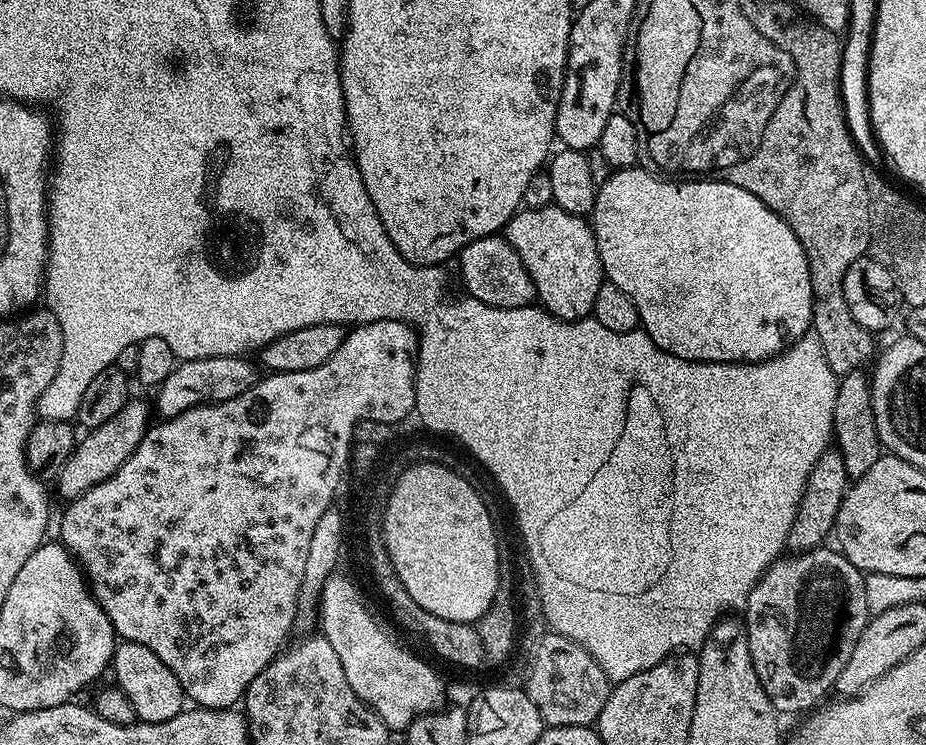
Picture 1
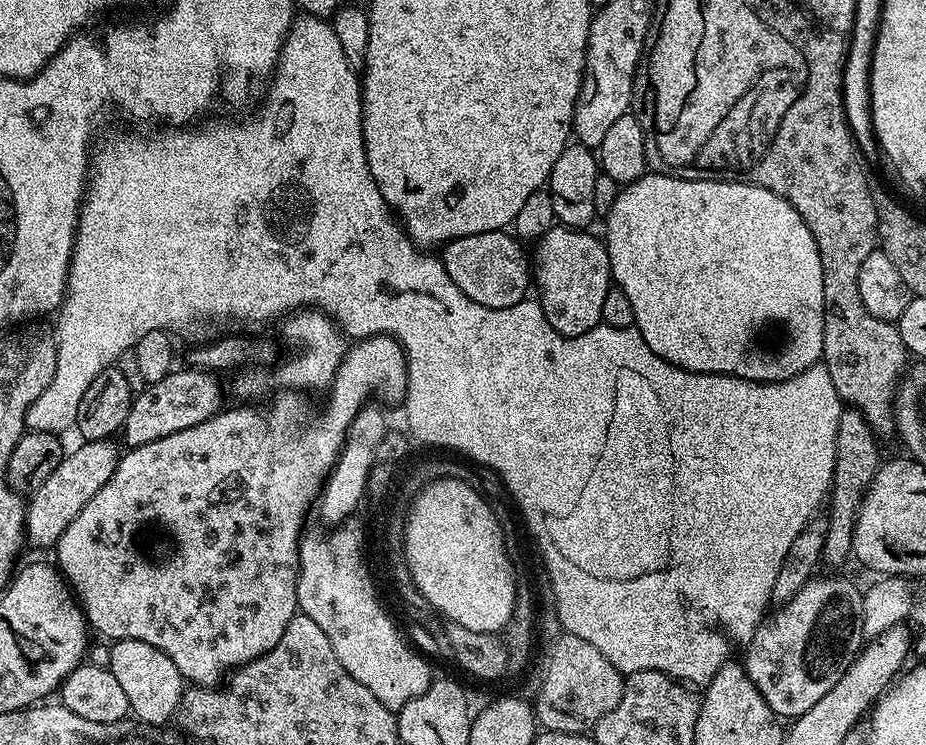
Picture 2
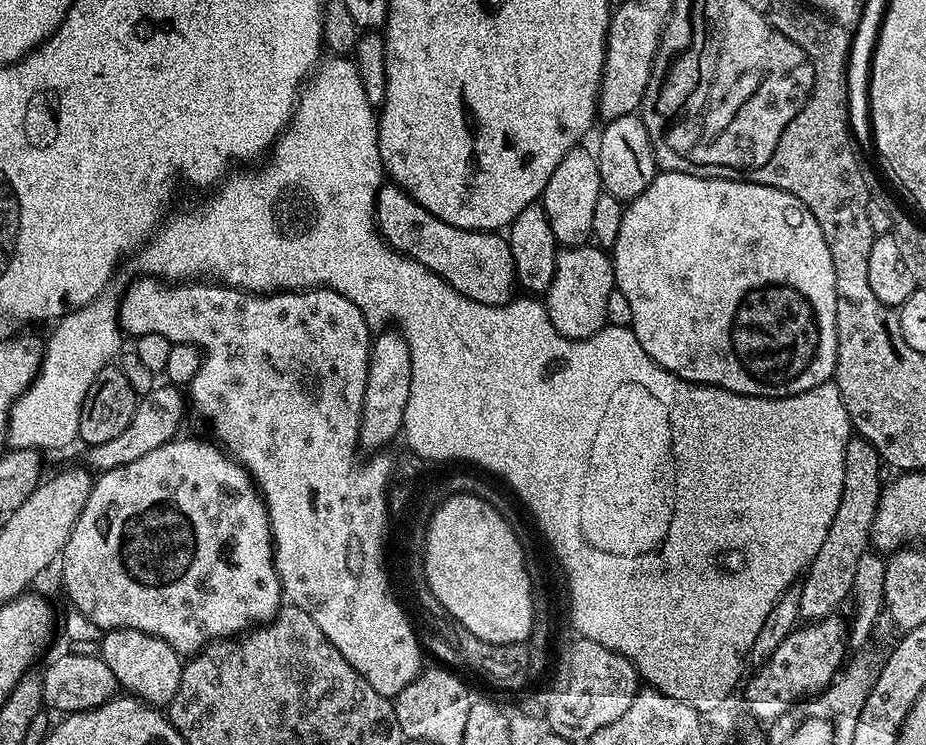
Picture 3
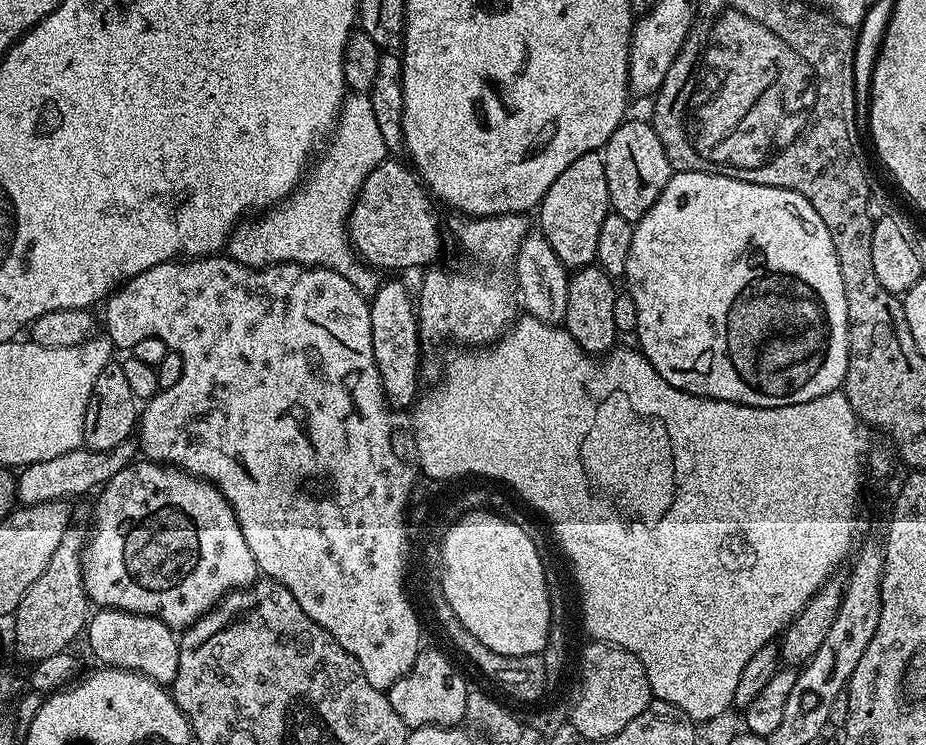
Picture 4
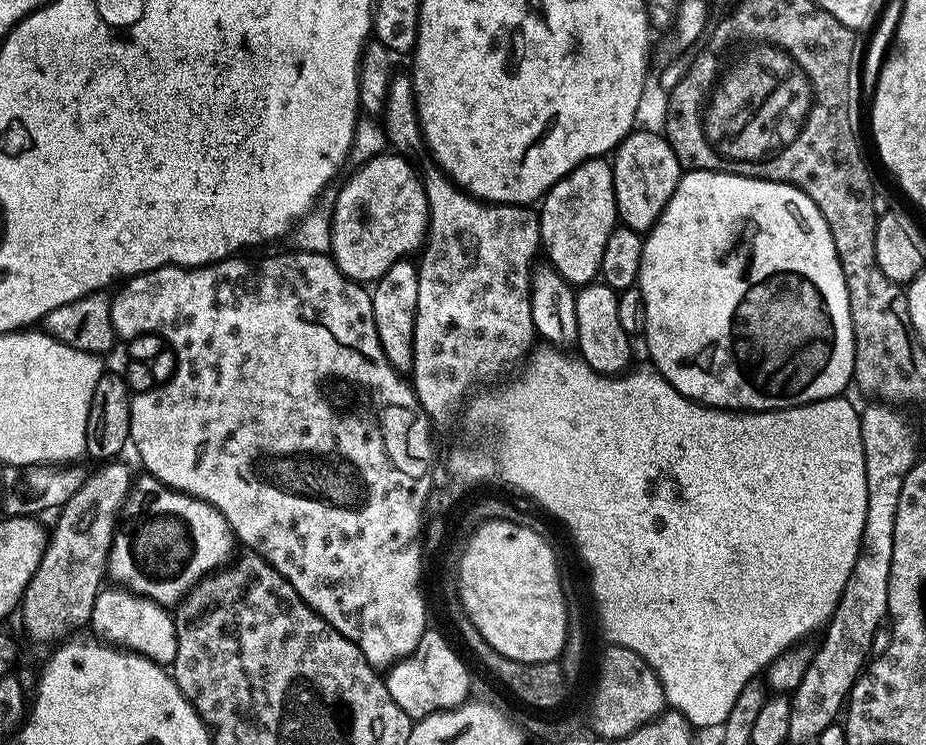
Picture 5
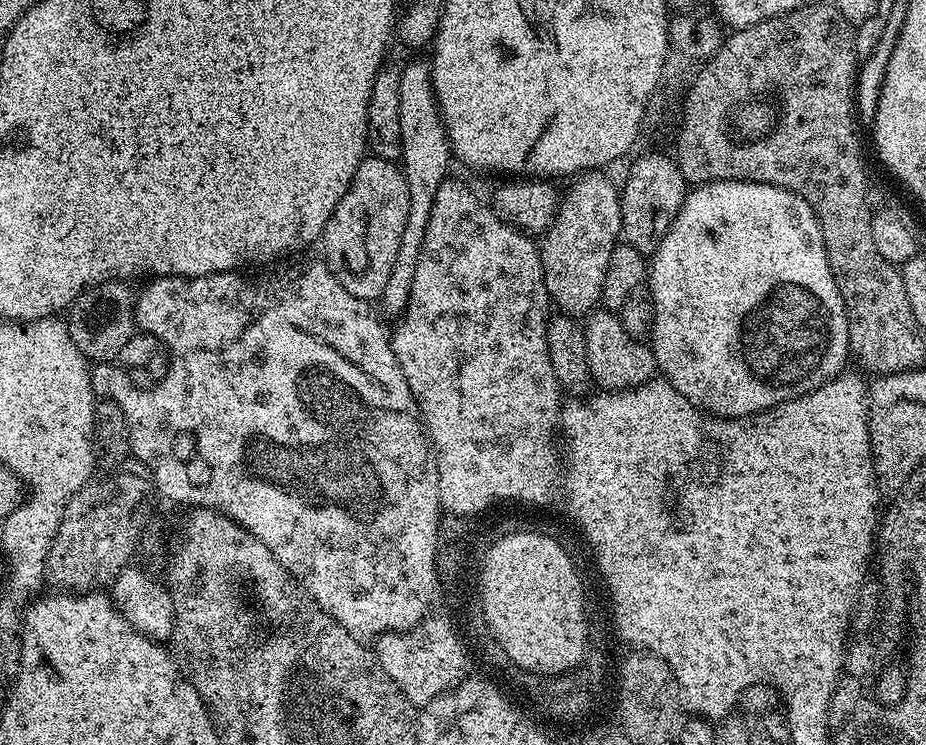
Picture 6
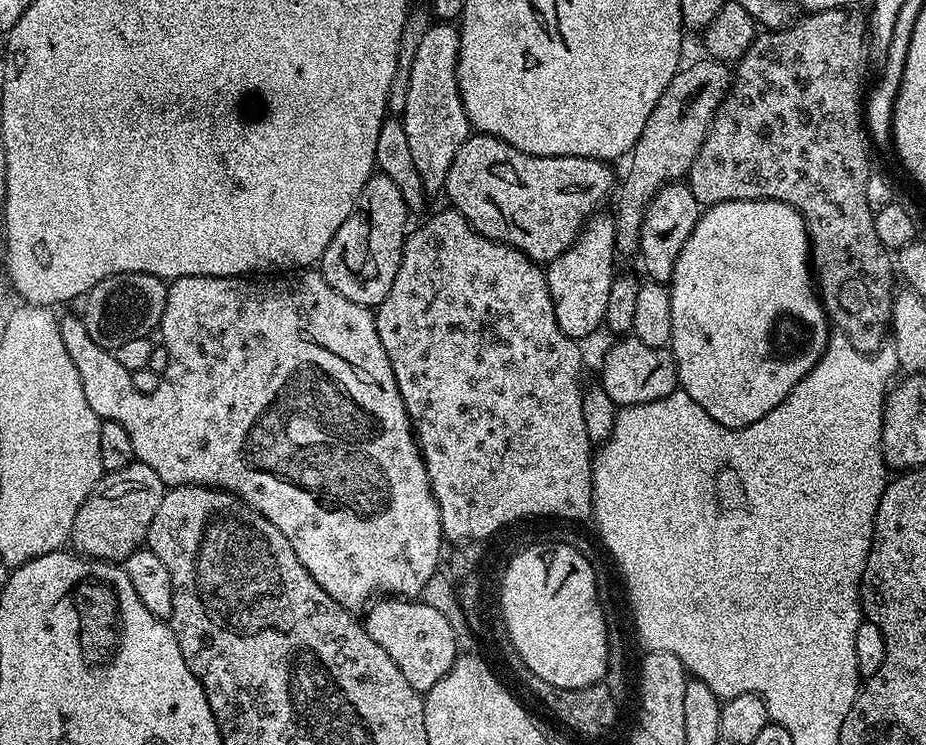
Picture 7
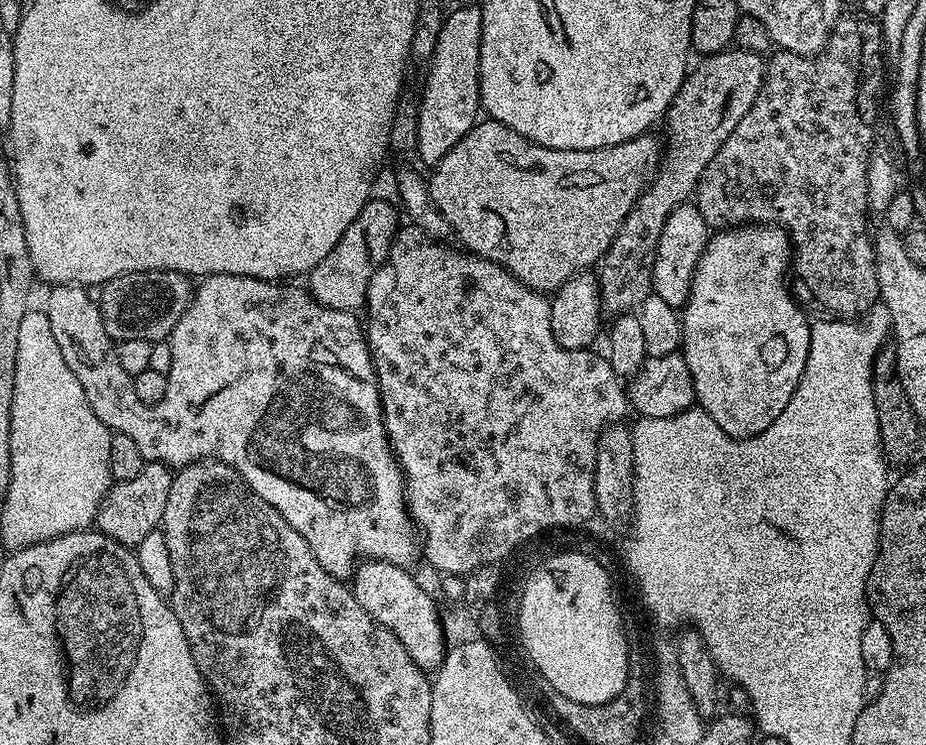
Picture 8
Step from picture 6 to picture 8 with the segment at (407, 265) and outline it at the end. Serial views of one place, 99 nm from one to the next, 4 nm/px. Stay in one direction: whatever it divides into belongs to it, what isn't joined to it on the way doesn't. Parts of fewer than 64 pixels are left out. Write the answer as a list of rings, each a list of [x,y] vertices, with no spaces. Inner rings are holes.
[[[479,7],[456,8],[444,17],[434,52],[426,61],[428,73],[424,89],[418,92],[416,126],[418,130],[415,155],[427,166],[435,166],[450,154],[453,146],[478,122],[480,107],[480,39],[482,14]]]

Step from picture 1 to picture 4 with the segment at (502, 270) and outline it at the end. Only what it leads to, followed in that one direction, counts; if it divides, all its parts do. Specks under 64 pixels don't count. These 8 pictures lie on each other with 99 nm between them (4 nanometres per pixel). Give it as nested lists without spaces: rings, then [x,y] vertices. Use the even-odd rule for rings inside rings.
[[[385,158],[368,175],[366,182],[362,182],[352,211],[348,213],[348,238],[357,257],[377,270],[423,269],[431,265],[440,252],[442,220],[440,224],[437,205],[419,175],[407,163],[399,164],[392,159]]]

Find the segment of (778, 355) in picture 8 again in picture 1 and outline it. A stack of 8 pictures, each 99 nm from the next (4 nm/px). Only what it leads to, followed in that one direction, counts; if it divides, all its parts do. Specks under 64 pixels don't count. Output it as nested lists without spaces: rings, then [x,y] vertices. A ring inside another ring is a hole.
[[[643,166],[617,168],[606,182],[598,185],[596,201],[590,213],[592,232],[596,236],[596,245],[600,261],[604,267],[607,283],[618,286],[622,294],[626,294],[634,302],[640,315],[640,328],[666,354],[674,354],[687,360],[709,360],[710,362],[726,362],[727,364],[757,364],[760,360],[769,360],[771,356],[784,351],[786,345],[809,335],[812,326],[812,283],[810,282],[810,266],[806,254],[802,250],[802,242],[790,230],[790,226],[774,210],[766,207],[761,200],[754,198],[750,190],[742,190],[742,186],[734,186],[721,180],[685,179],[673,182],[661,178]]]

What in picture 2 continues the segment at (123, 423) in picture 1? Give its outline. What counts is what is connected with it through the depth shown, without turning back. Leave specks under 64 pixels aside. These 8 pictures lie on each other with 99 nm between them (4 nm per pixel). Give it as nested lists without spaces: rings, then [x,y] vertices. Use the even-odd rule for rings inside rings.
[[[109,438],[77,443],[77,448],[72,453],[69,451],[60,464],[54,467],[53,473],[31,493],[24,513],[24,531],[29,545],[51,549],[66,526],[78,518],[82,506],[86,506],[86,502],[90,502],[90,498],[94,498],[94,494],[98,494],[106,482],[110,482],[122,455],[121,445],[116,445],[116,442]]]

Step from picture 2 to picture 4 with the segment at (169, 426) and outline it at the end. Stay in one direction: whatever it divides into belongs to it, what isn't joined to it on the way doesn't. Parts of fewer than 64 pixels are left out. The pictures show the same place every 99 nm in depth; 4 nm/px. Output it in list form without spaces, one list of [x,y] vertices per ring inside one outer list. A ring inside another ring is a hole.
[[[129,442],[114,446],[114,450],[105,452],[81,446],[66,454],[58,454],[58,458],[23,465],[16,476],[16,499],[21,505],[27,506],[51,500],[67,501],[68,496],[84,496],[87,492],[92,491],[95,493],[108,484],[110,478],[114,478],[114,474],[118,474],[118,470],[133,463],[137,456],[137,445]]]

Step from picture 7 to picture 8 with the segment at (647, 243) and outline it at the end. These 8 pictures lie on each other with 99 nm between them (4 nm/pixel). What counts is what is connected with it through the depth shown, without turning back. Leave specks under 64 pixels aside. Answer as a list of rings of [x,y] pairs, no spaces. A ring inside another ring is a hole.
[[[695,203],[679,204],[670,214],[670,218],[666,218],[666,226],[662,226],[662,234],[658,238],[656,247],[656,257],[652,263],[652,292],[658,298],[662,298],[662,302],[666,302],[666,306],[680,310],[688,303],[692,275],[698,258],[709,239],[708,223],[696,209]]]

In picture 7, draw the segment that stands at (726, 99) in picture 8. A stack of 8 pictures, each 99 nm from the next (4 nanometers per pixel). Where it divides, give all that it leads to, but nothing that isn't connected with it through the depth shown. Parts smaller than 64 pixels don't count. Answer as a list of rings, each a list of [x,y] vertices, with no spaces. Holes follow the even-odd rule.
[[[703,59],[694,61],[689,68],[688,65],[681,67],[666,90],[662,90],[662,98],[658,98],[654,110],[650,110],[650,118],[646,118],[646,126],[642,126],[642,134],[638,134],[638,142],[632,147],[632,165],[615,197],[616,251],[621,257],[635,257],[639,253],[646,209],[664,185],[687,177],[712,121],[729,95],[734,79],[729,65],[716,59]]]

